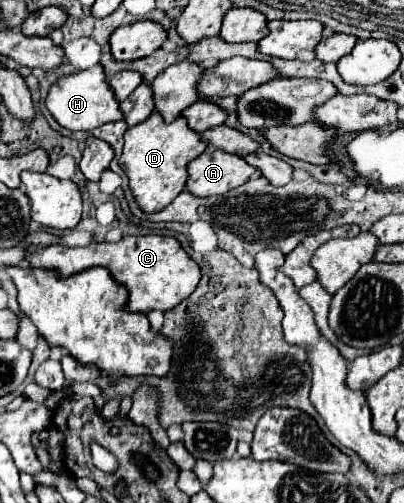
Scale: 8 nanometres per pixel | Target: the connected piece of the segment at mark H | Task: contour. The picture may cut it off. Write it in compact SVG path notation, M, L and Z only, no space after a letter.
M101 64L57 80L47 96L47 110L63 128L69 130L93 130L101 124L121 120L119 104L121 102L117 100L117 96L113 96L113 90L109 88L105 76L105 68L101 68Z

